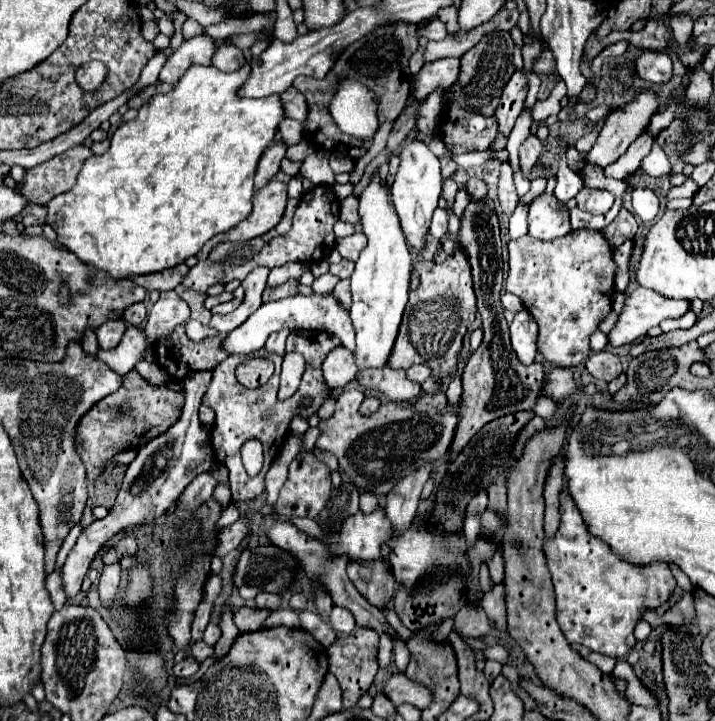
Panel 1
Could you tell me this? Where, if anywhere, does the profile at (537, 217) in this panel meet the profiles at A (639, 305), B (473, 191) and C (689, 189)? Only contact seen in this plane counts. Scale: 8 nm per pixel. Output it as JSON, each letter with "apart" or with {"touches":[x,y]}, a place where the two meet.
{"A":"apart","B":"apart","C":"apart"}

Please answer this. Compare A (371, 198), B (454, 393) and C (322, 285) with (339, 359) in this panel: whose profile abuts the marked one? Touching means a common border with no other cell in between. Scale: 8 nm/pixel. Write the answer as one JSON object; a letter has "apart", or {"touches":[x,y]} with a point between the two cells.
{"A":{"touches":[355,362]},"B":"apart","C":"apart"}

